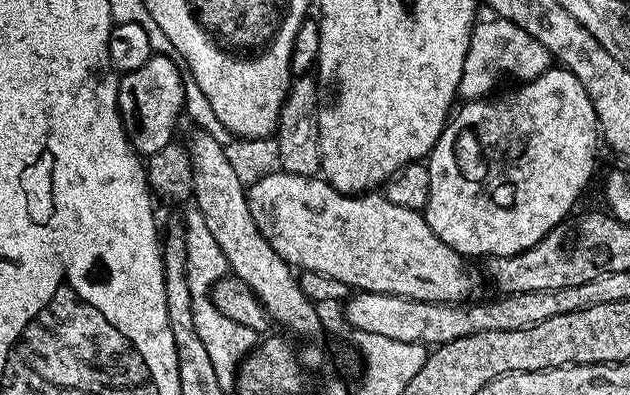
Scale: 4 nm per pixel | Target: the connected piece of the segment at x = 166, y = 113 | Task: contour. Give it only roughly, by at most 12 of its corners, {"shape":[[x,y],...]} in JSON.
{"shape":[[168,55],[117,80],[119,113],[143,157],[174,142],[185,75]]}

